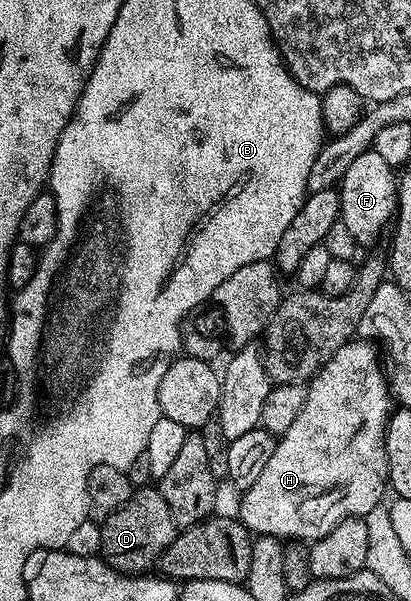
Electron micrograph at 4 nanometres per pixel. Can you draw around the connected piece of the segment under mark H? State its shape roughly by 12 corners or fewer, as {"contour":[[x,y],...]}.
{"contour":[[345,342],[239,501],[250,534],[322,537],[382,504],[391,394]]}

